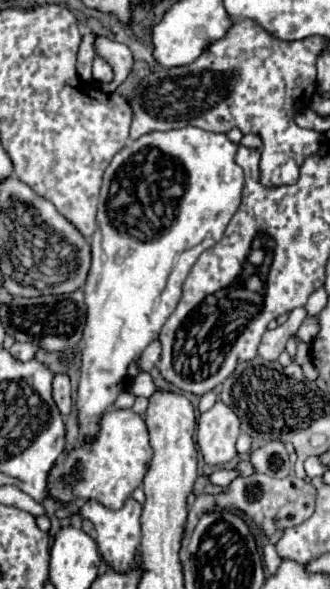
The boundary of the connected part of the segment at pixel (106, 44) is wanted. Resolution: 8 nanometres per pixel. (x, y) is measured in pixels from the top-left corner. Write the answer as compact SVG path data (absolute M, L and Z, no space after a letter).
M97 36L97 40L95 40L95 52L101 54L105 60L109 60L109 64L115 72L113 82L103 84L103 90L115 92L133 70L133 54L125 44L119 44L111 38L101 38L101 36Z

